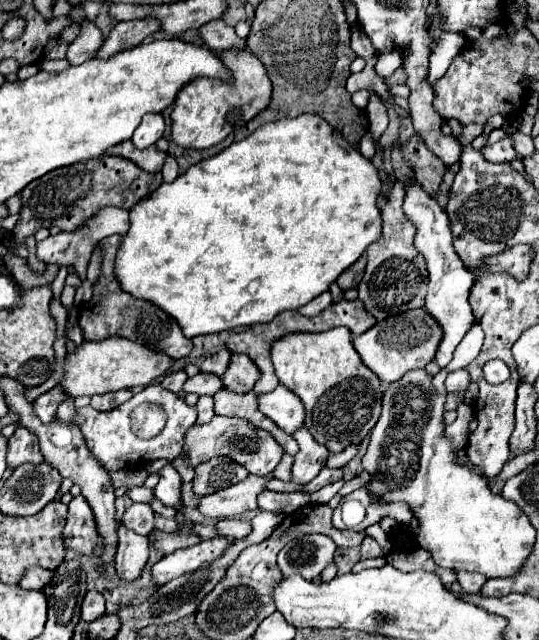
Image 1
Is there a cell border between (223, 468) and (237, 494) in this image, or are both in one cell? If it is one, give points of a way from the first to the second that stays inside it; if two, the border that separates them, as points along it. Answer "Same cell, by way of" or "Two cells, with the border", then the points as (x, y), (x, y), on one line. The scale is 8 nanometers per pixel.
Two cells, with the border (200, 497), (211, 495), (216, 491), (230, 487), (230, 485), (238, 484), (240, 481), (244, 481), (249, 474)

